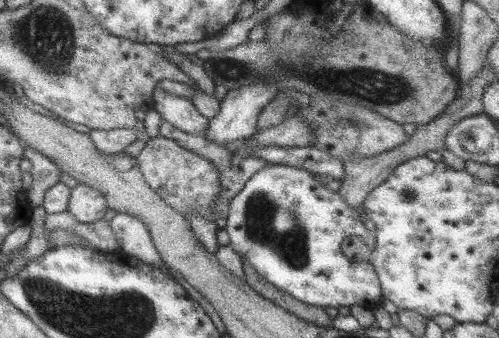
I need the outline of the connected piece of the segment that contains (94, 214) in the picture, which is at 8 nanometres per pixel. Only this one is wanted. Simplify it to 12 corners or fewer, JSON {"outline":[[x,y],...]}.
{"outline":[[70,189],[67,211],[79,223],[100,220],[107,208],[97,189]]}

